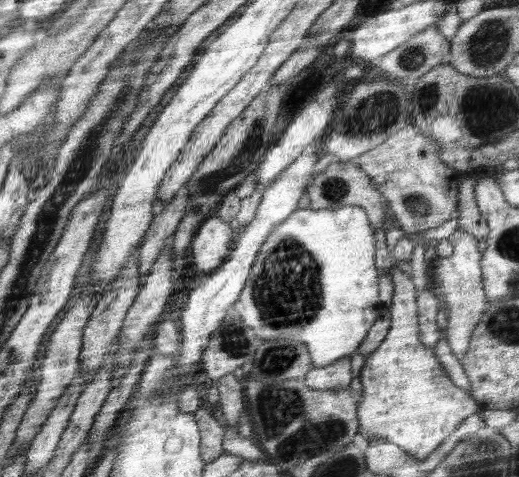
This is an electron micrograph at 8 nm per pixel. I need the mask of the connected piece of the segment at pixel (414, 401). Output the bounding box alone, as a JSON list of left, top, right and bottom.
[358,269,481,461]

